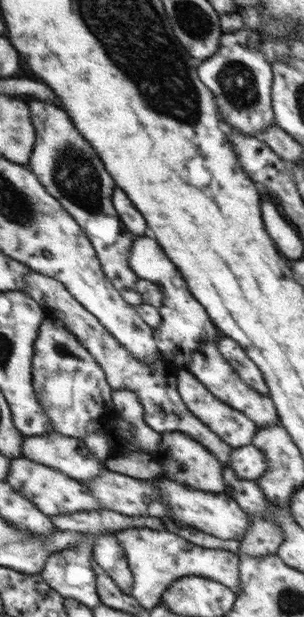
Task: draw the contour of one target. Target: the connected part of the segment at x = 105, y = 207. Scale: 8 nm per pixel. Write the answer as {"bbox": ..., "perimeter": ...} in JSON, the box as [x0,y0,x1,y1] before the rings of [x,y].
{"bbox":[27,98,144,305],"perimeter":[[[33,98],[28,102],[28,107],[36,141],[27,167],[37,175],[37,180],[46,188],[46,191],[53,198],[59,200],[63,208],[78,222],[80,228],[83,229],[83,232],[91,241],[95,252],[99,254],[100,265],[103,266],[104,273],[108,275],[109,281],[120,292],[121,297],[131,305],[144,304],[141,294],[133,290],[135,289],[135,283],[139,280],[137,275],[133,274],[130,261],[132,244],[136,236],[128,231],[112,203],[112,194],[117,186],[108,169],[104,167],[104,161],[99,158],[88,140],[85,140],[85,137],[78,132],[71,117],[61,106]]]}

